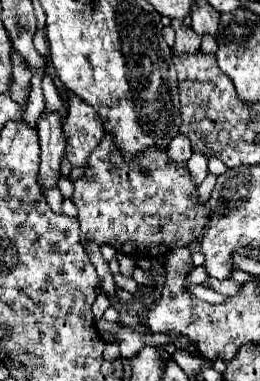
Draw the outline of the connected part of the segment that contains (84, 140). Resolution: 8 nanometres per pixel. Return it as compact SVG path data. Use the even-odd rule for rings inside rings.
M66 90L68 96L68 116L62 124L62 130L66 134L66 158L74 166L84 166L90 152L98 146L102 140L102 120L98 112L90 104L86 104L82 98L78 98L74 92Z

